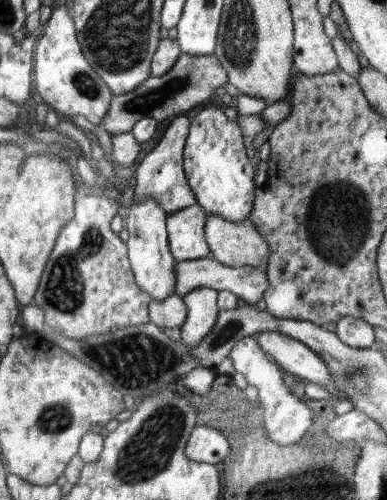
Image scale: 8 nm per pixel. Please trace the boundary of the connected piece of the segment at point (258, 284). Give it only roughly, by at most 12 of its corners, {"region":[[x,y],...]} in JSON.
{"region":[[211,258],[176,261],[175,293],[209,287],[254,305],[266,270]]}

